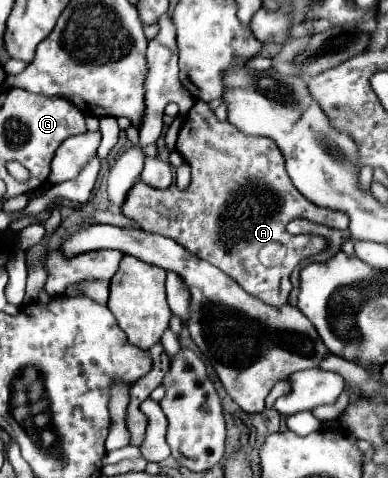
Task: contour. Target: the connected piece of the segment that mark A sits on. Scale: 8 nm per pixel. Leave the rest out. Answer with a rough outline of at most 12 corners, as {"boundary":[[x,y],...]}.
{"boundary":[[196,102],[190,186],[138,180],[120,214],[282,306],[292,270],[346,230],[278,146]]}

